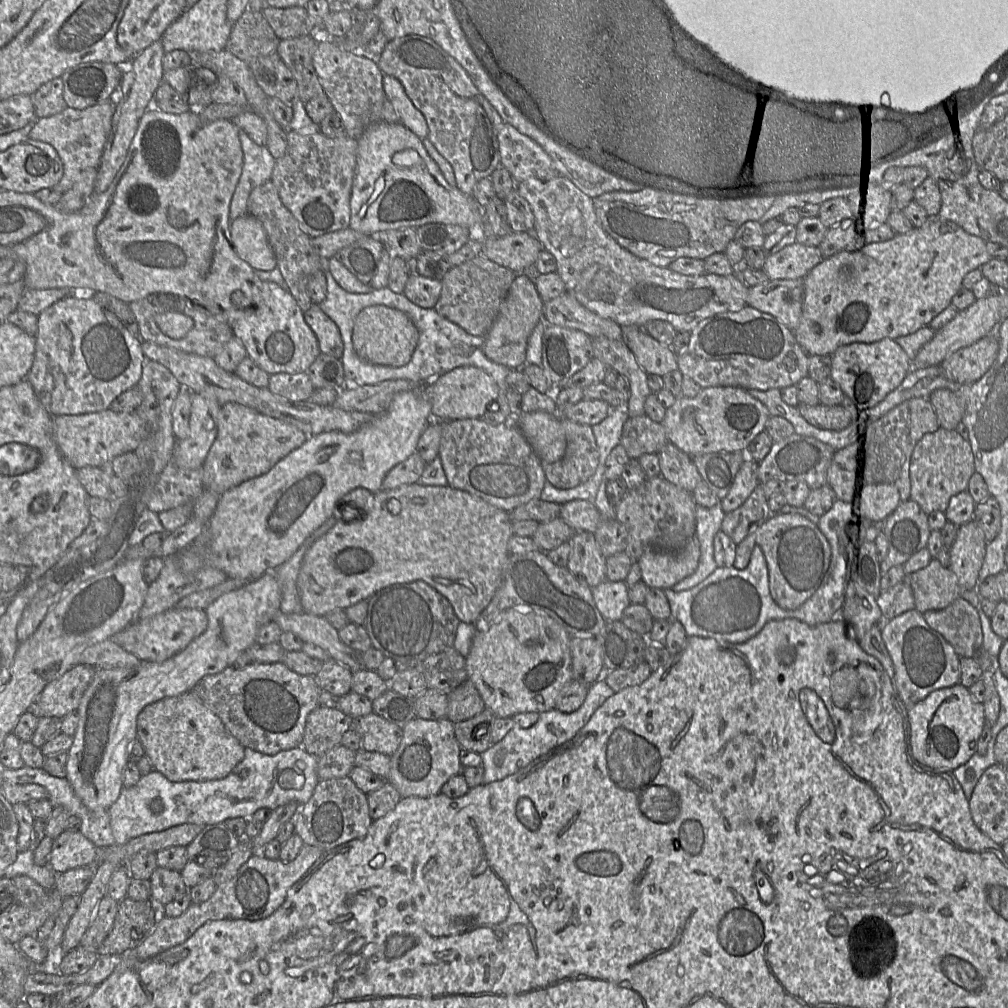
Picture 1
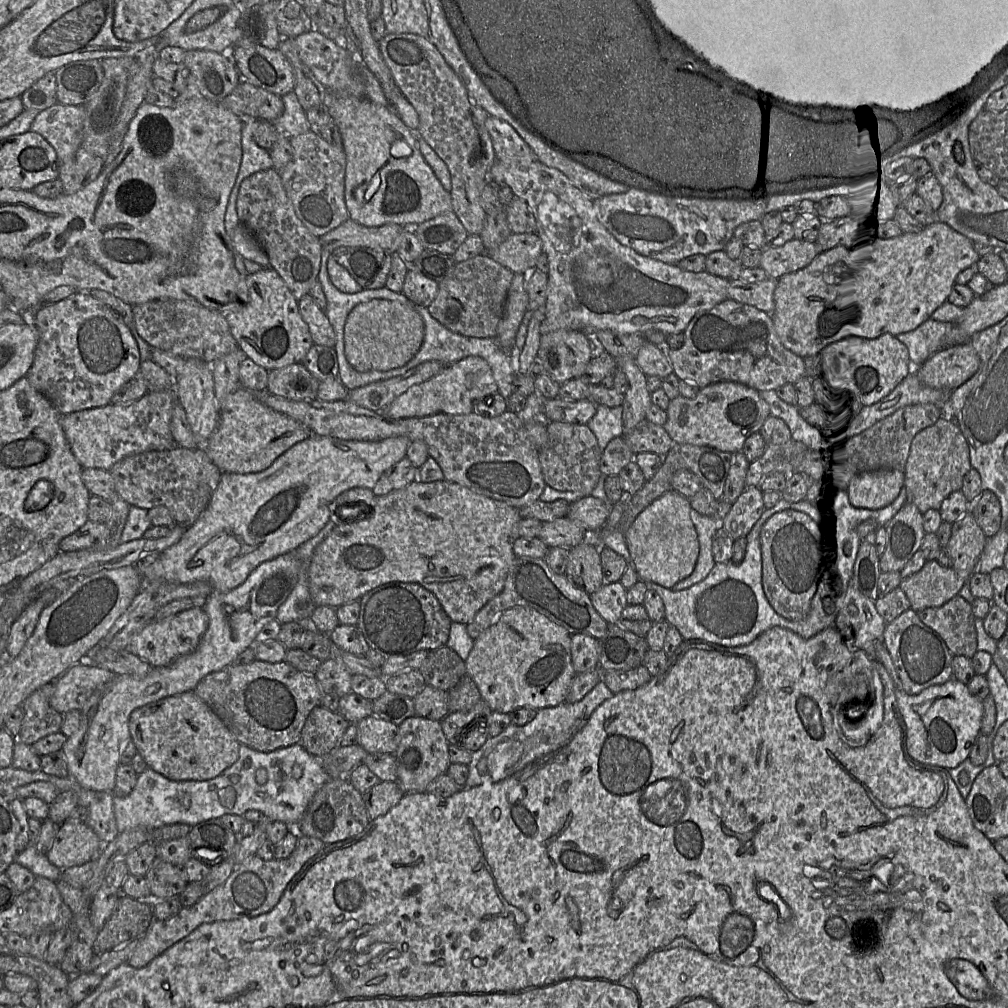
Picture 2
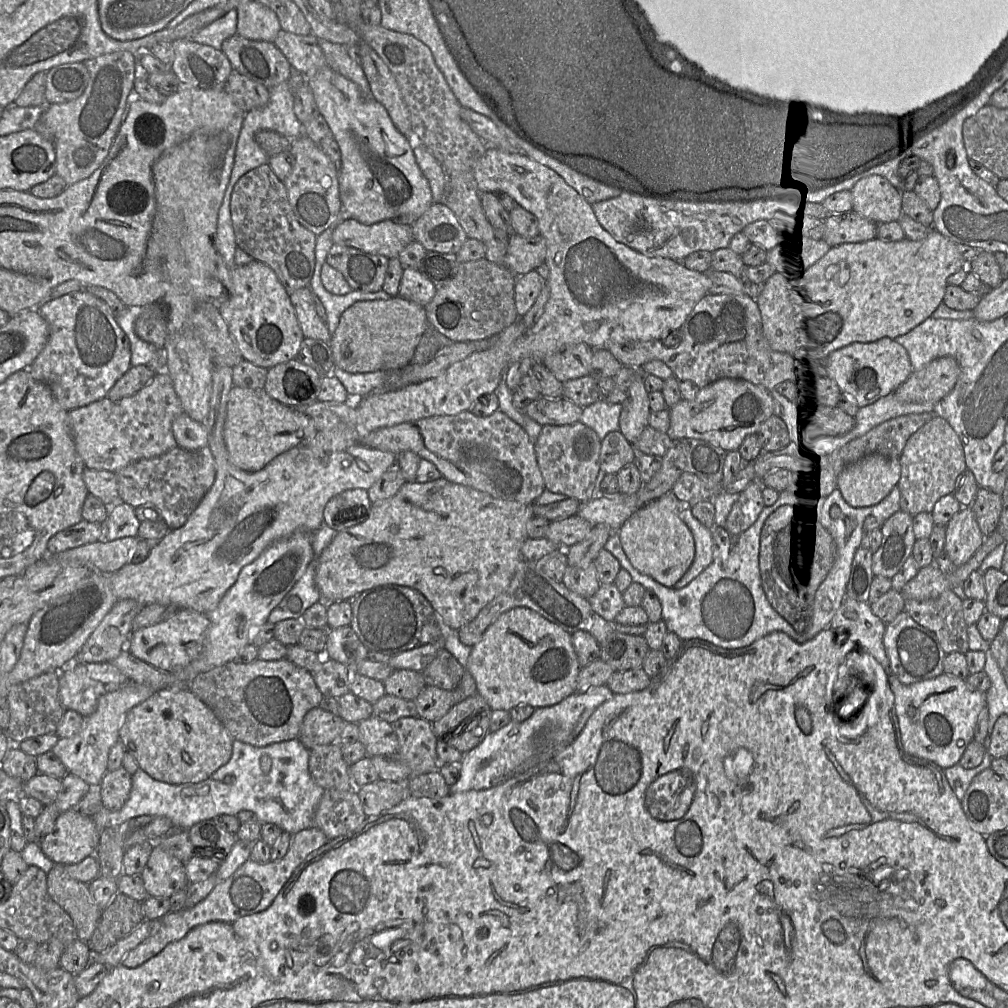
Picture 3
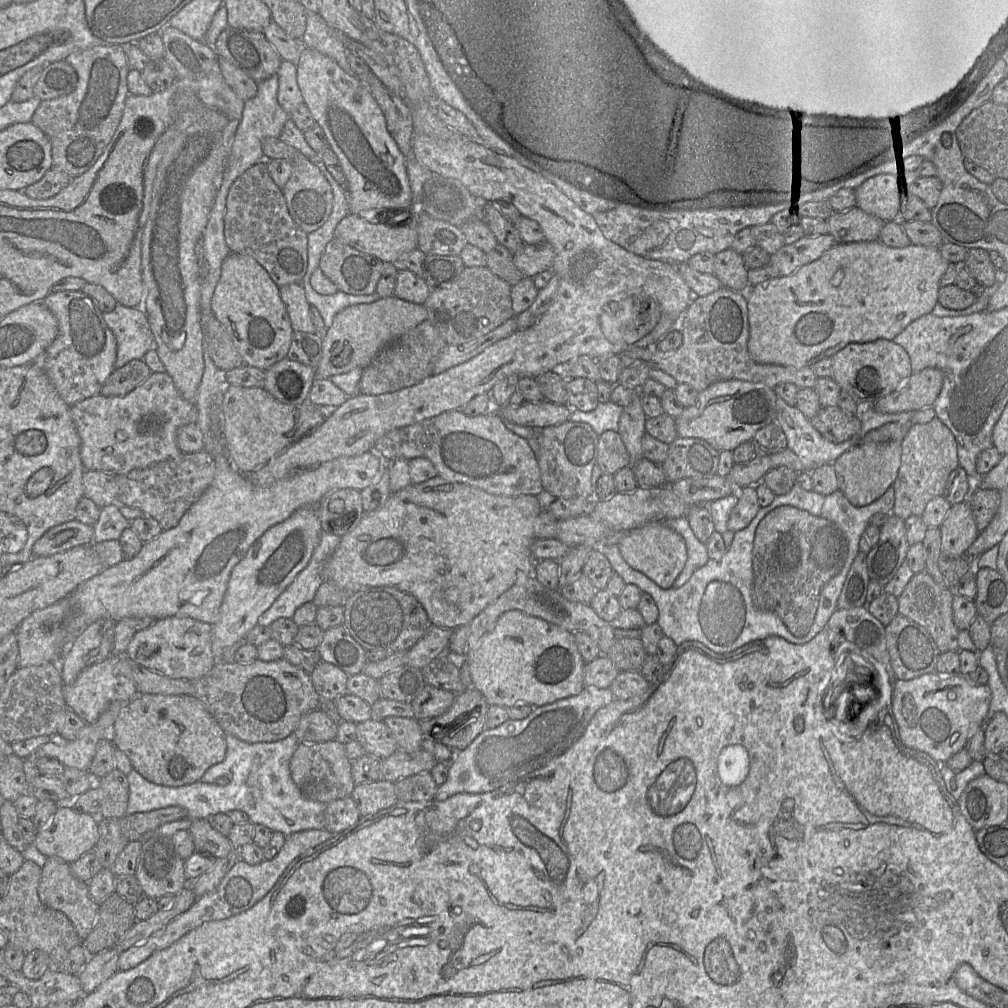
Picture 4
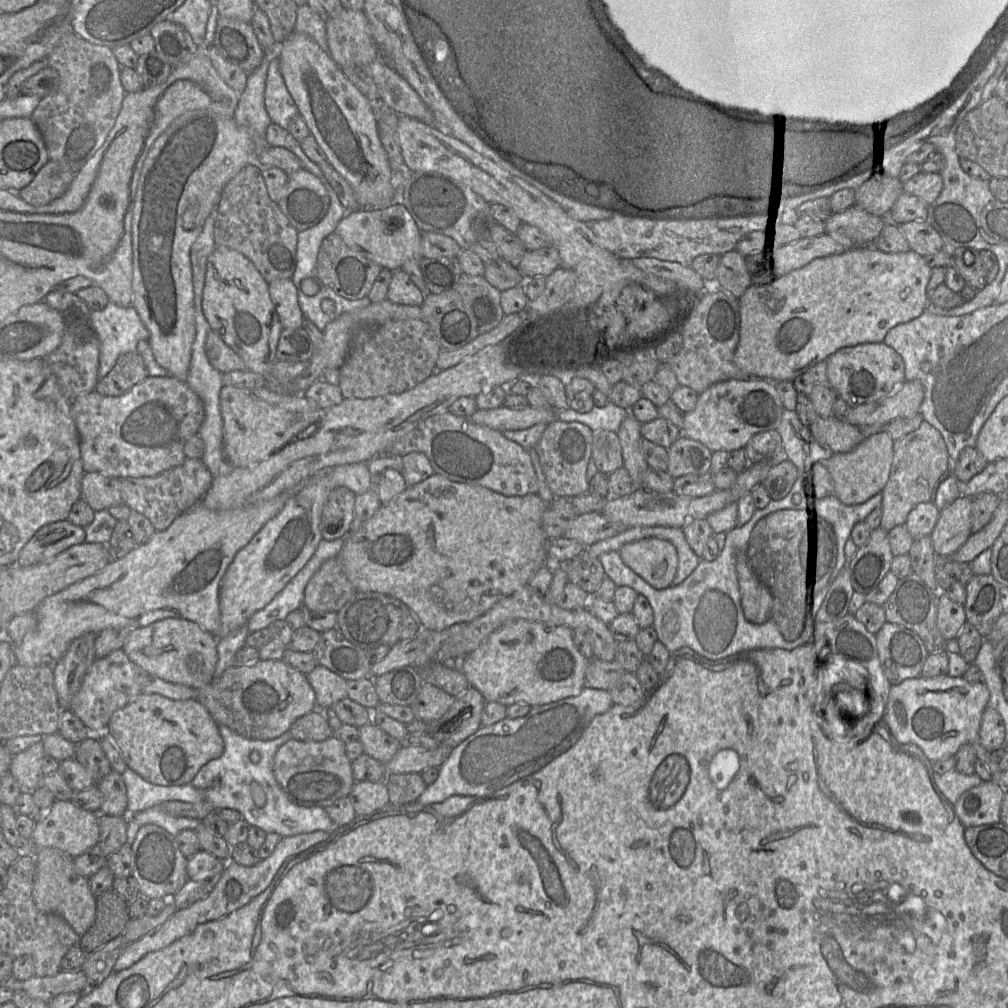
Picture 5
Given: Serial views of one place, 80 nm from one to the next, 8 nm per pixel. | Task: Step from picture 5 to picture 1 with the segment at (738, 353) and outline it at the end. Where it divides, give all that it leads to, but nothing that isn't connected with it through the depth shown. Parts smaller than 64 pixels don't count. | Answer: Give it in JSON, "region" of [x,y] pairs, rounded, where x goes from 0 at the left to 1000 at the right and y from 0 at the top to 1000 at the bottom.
{"region":[[[932,216],[884,238],[831,250],[798,275],[796,313],[788,334],[802,352],[824,353],[835,342],[905,331],[943,302],[959,271],[984,256],[975,237]]]}

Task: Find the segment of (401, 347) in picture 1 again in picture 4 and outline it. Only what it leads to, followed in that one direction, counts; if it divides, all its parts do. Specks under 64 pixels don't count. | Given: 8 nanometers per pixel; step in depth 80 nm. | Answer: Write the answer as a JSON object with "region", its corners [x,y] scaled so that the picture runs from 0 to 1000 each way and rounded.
{"region":[[[391,293],[338,308],[319,334],[319,353],[313,365],[313,376],[325,376],[351,365],[361,366],[385,341],[421,317],[424,317],[421,302],[406,300]]]}

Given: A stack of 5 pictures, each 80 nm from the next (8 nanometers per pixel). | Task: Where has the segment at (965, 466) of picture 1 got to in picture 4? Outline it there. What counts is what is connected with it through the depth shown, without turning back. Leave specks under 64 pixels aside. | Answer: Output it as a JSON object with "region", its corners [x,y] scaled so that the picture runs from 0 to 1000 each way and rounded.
{"region":[[[930,414],[918,421],[906,422],[894,438],[894,460],[885,484],[888,498],[885,511],[900,516],[904,512],[914,512],[919,501],[931,492],[936,492],[941,471],[951,463],[949,438],[943,427]]]}

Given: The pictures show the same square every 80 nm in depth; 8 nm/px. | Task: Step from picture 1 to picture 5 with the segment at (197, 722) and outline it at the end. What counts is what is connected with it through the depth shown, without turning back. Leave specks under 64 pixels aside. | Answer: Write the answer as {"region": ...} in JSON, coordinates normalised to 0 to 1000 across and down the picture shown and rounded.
{"region":[[[141,688],[111,708],[103,728],[117,741],[127,762],[161,780],[188,778],[203,758],[222,746],[216,718],[195,693],[171,694]]]}

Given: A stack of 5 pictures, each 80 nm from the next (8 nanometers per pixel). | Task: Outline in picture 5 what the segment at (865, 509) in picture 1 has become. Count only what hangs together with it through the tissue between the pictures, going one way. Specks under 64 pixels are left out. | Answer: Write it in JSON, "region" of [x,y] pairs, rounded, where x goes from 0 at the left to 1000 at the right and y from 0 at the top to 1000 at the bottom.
{"region":[[[879,428],[859,434],[842,448],[827,450],[821,459],[828,478],[828,491],[838,500],[850,501],[874,489],[883,473],[886,452],[887,437]]]}

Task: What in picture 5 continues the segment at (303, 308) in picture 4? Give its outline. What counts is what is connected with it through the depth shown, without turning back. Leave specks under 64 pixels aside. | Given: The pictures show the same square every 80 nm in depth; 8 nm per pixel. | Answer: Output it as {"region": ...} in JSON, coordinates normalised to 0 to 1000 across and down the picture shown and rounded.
{"region":[[[289,277],[269,279],[267,292],[281,326],[302,325],[303,314],[297,304],[295,285]]]}

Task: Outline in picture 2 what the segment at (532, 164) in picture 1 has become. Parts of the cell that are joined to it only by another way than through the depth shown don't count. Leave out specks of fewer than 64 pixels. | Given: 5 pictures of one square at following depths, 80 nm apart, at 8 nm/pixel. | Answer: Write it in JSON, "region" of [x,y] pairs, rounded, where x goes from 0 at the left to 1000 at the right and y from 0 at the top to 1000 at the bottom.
{"region":[[[485,115],[481,126],[488,140],[492,159],[515,167],[523,167],[532,160],[526,146],[504,122]]]}

